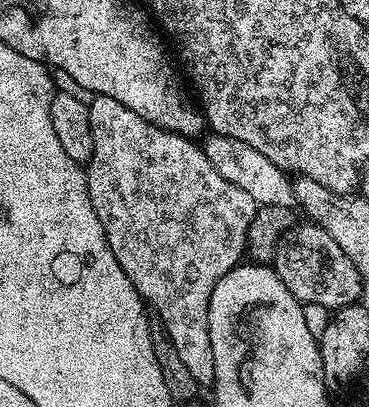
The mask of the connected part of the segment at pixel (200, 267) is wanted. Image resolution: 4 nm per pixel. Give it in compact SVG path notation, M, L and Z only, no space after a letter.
M94 95L88 105L89 116L91 117L91 137L95 141L95 149L87 164L85 180L91 197L91 205L95 209L95 217L99 217L99 221L103 225L103 233L107 233L107 245L111 245L111 253L115 253L115 261L119 261L123 273L127 273L131 285L135 285L135 289L146 304L152 308L155 315L155 310L157 310L158 316L156 315L156 318L164 327L171 345L175 345L175 353L179 353L179 358L182 359L183 366L187 368L187 373L191 373L191 377L195 377L195 381L202 388L212 388L215 377L215 357L211 353L211 337L209 336L211 293L215 289L215 285L219 285L222 277L231 268L242 262L243 256L246 254L247 229L251 229L251 221L255 221L257 203L251 201L251 196L248 193L243 193L243 189L239 189L236 185L231 185L231 181L219 177L219 173L215 173L215 165L211 165L211 161L207 161L204 150L198 144L196 147L193 144L196 142L192 138L164 131L147 121L143 121L143 117L139 117L139 113L131 113L131 109L127 109L127 105L119 105L119 101L115 101L115 97Z

